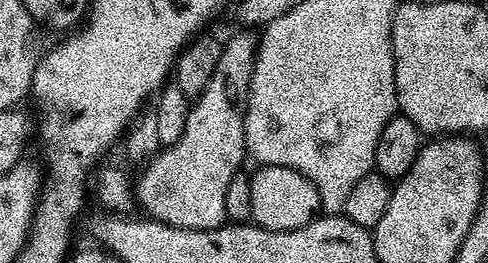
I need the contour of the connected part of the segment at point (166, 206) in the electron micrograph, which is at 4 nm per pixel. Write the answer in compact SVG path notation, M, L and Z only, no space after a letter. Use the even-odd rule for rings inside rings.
M238 32L242 33L225 38L208 87L191 104L184 135L145 162L146 170L136 177L137 204L143 205L153 220L181 229L218 229L227 224L224 195L228 195L228 183L243 168L242 160L248 157L246 98L260 40L257 32Z

